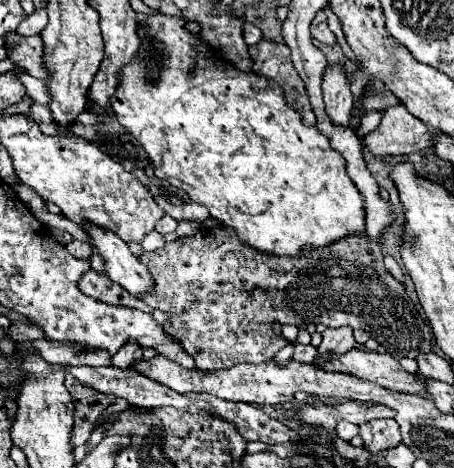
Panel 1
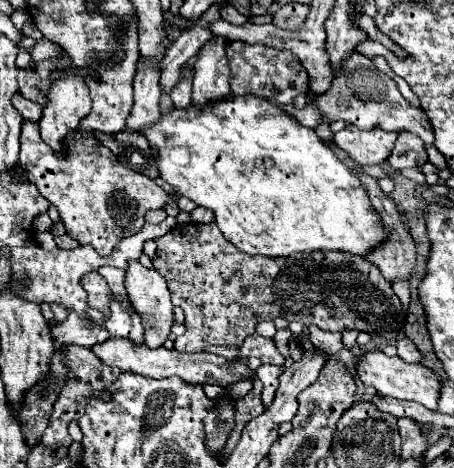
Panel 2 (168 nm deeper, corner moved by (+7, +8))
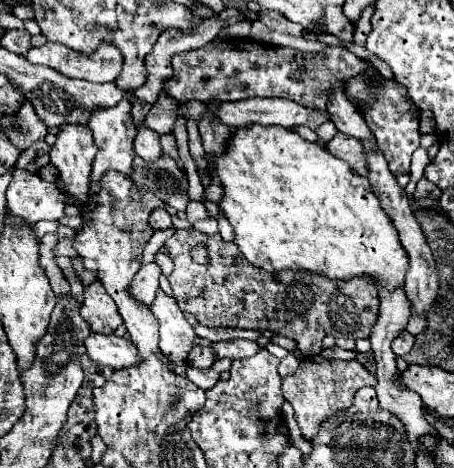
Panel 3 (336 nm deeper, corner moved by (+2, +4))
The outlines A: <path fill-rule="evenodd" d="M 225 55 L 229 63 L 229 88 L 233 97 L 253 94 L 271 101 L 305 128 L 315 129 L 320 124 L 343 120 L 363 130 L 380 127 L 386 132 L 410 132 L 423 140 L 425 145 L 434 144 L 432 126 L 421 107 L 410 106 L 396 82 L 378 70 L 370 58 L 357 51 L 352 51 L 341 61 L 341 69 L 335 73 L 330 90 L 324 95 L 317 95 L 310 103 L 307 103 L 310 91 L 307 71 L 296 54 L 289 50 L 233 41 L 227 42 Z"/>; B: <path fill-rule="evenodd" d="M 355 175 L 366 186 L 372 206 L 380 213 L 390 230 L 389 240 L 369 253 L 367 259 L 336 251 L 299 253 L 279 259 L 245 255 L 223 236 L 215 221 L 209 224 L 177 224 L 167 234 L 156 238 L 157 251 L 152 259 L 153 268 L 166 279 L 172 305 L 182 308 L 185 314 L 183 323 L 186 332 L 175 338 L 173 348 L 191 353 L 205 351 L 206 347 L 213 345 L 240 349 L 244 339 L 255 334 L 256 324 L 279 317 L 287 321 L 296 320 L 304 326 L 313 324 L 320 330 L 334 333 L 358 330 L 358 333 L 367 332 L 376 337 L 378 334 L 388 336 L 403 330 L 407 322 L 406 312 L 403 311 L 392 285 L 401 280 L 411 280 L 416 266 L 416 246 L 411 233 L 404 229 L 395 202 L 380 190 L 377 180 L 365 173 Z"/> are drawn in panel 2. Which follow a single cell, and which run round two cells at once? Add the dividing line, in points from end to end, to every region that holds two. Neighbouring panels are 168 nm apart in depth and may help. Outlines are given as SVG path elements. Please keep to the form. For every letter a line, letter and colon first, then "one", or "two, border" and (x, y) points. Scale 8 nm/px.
A: two, border (307, 103), (301, 108), (289, 103), (279, 105)
B: two, border (366, 259), (379, 272), (391, 285)

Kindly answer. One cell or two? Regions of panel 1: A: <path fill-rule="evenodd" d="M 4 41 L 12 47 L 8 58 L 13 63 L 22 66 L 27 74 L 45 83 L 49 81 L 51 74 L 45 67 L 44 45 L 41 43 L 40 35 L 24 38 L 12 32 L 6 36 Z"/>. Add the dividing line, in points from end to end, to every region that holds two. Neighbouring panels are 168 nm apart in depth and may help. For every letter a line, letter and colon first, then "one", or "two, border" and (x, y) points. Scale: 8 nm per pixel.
A: one

